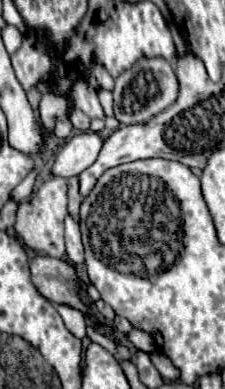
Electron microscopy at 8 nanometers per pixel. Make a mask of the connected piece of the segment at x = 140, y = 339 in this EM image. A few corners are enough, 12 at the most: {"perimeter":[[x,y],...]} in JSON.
{"perimeter":[[133,328],[127,338],[143,352],[153,350],[153,340],[147,332]]}

